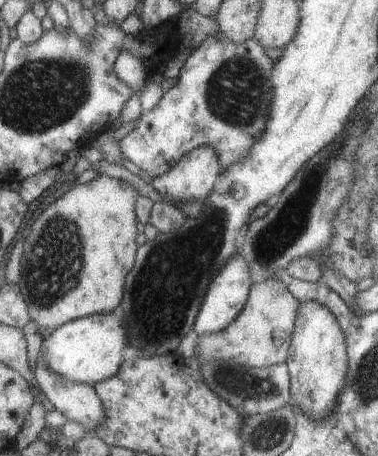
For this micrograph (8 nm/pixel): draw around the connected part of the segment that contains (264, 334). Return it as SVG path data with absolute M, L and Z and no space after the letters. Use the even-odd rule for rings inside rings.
M280 279L252 283L249 298L238 317L219 332L204 334L198 341L198 355L204 361L228 361L244 367L263 368L284 363L289 354L299 301Z

